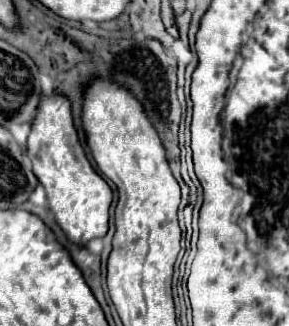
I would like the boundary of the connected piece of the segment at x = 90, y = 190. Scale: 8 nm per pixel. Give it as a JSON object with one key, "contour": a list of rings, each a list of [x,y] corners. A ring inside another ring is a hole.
{"contour":[[[53,96],[41,102],[27,138],[27,152],[31,158],[31,170],[47,192],[49,210],[53,212],[59,228],[65,232],[67,240],[75,246],[85,246],[93,238],[103,238],[107,234],[113,194],[109,184],[91,168],[89,160],[85,158],[73,126],[71,106],[65,96]]]}

